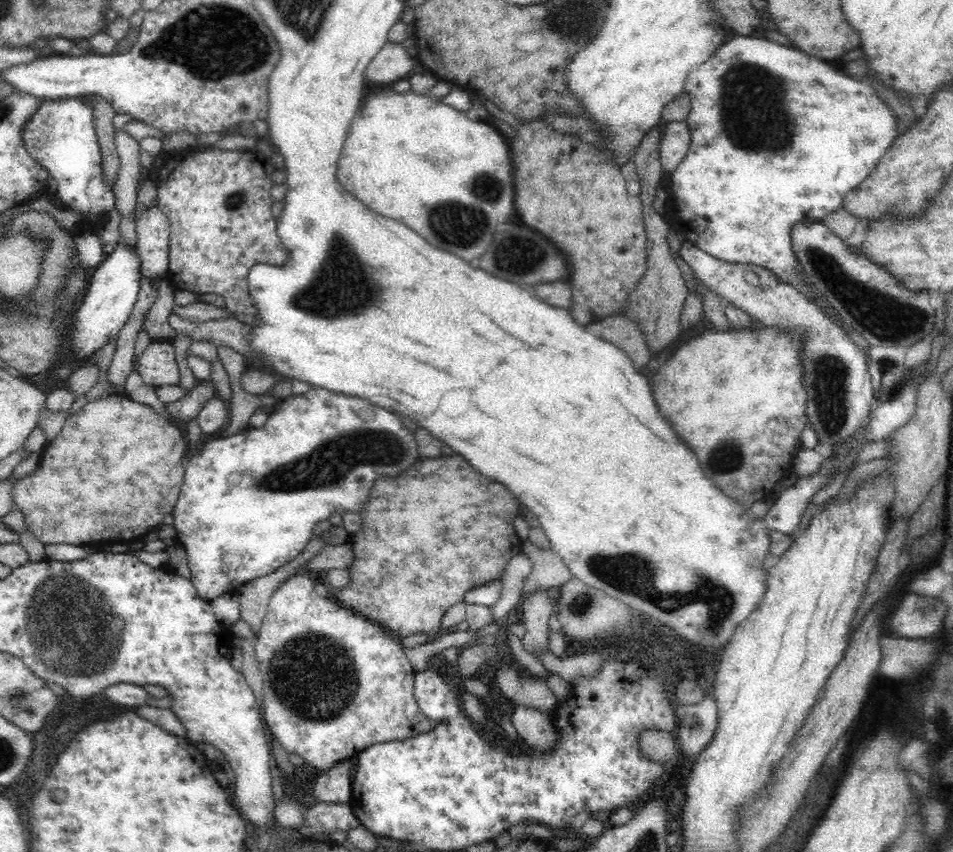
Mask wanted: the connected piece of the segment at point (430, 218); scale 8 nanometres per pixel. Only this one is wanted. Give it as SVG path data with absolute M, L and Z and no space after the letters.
M380 90L366 98L360 114L355 115L348 129L337 162L337 181L377 214L406 222L406 226L418 230L426 242L434 242L440 250L450 250L450 254L458 254L458 258L466 258L466 262L482 256L498 224L510 222L515 213L507 137L492 128L492 124L480 124L480 120L474 124L464 112L436 104L430 97L416 95L410 90L403 94Z

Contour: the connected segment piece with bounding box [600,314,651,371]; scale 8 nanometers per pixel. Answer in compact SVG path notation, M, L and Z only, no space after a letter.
M617 314L600 320L600 325L604 327L601 338L624 351L637 371L651 360L650 349L644 341L645 335L636 322L631 322L623 314Z

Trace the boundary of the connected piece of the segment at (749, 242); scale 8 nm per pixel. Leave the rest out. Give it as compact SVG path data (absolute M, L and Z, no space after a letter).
M740 35L732 42L723 43L706 62L690 68L690 74L684 82L684 91L690 98L691 109L686 120L690 131L690 148L667 179L671 183L666 188L668 198L665 202L664 214L670 216L674 228L682 233L685 242L691 247L696 246L713 255L714 258L725 259L726 262L744 262L752 266L769 267L778 279L785 279L785 282L789 282L798 293L802 293L806 299L810 300L810 303L814 304L817 298L814 289L798 275L796 258L792 257L790 251L792 228L800 221L822 223L828 214L836 212L841 207L843 198L866 180L883 153L890 148L898 136L896 117L866 82L862 80L856 82L852 80L852 76L842 76L842 72L837 68L830 68L828 64L824 64L824 60L818 62L816 57L810 58L804 54L804 51L798 52L798 49L784 48L784 45L774 43L766 37L752 38Z

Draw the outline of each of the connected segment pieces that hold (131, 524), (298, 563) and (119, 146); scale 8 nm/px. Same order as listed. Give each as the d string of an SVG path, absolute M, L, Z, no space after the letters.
M112 394L88 404L82 412L65 420L58 437L44 450L44 456L32 476L24 476L12 486L15 508L24 513L25 528L46 544L86 545L107 542L109 545L142 539L149 528L170 514L185 476L182 458L186 442L176 424L123 394Z
M320 537L313 538L306 544L302 554L298 554L288 564L280 566L276 572L246 582L233 591L238 596L241 620L250 626L255 635L262 626L274 590L278 590L278 586L286 580L288 575L294 574L297 569L312 560L325 545Z
M124 129L115 132L114 144L120 157L120 172L112 186L115 196L115 212L119 216L116 230L120 231L120 241L136 251L136 218L135 208L142 164L140 163L140 143L131 137Z

